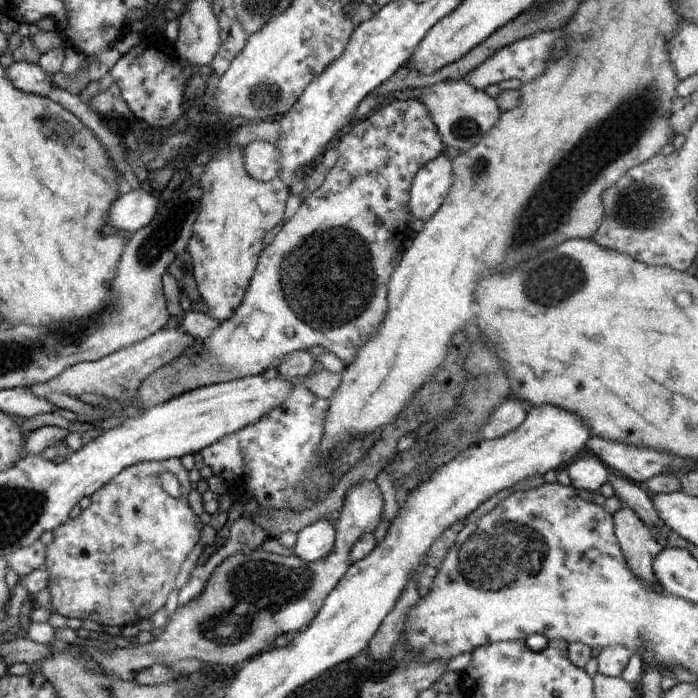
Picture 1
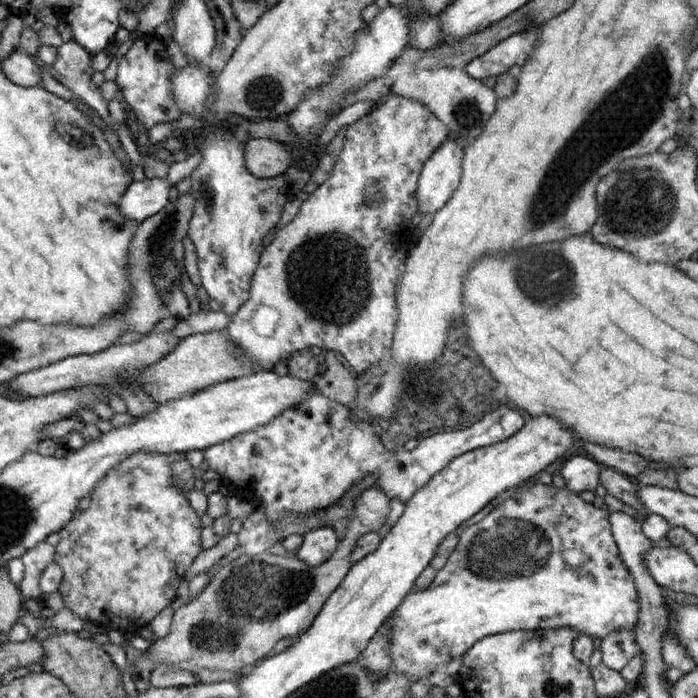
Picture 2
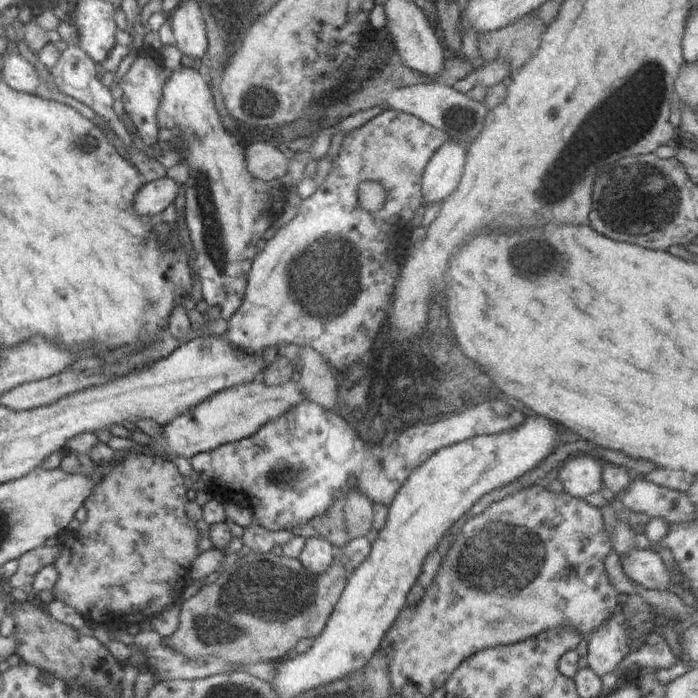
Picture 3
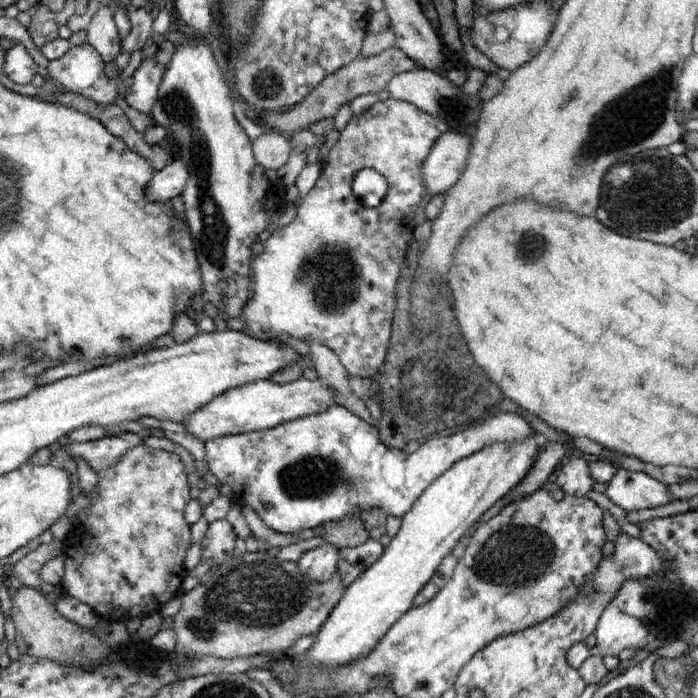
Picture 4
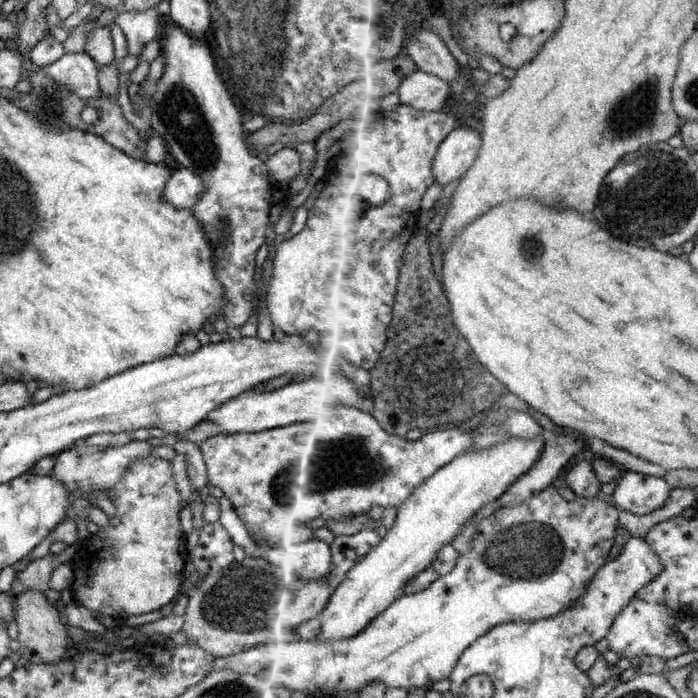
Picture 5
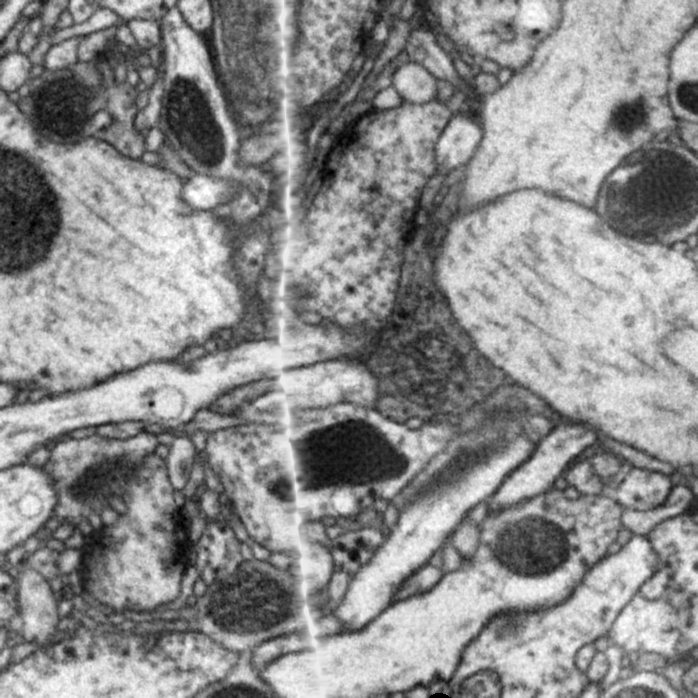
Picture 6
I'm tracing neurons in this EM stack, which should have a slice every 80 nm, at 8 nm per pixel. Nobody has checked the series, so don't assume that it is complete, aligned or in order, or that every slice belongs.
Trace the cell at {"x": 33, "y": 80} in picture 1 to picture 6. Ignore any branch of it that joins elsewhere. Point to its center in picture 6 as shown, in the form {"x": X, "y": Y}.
{"x": 13, "y": 70}

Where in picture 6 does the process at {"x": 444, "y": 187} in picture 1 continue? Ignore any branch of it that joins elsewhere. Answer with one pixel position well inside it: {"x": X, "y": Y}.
{"x": 461, "y": 138}

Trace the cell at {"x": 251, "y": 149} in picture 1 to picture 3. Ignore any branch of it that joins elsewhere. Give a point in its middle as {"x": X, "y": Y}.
{"x": 265, "y": 162}

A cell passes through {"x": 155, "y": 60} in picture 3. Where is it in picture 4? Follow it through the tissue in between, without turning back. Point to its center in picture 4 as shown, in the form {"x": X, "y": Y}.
{"x": 147, "y": 77}

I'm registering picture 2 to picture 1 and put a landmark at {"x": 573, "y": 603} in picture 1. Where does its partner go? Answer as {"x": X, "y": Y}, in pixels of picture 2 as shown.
{"x": 573, "y": 597}

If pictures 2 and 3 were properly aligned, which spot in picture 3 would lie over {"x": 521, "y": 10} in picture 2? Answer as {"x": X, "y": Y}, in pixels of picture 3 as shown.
{"x": 514, "y": 26}

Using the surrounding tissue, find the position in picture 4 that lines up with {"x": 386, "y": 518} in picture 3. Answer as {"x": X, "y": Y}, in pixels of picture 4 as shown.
{"x": 402, "y": 523}

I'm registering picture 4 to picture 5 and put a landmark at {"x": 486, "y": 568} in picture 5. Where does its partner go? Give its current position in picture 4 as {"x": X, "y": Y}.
{"x": 485, "y": 577}

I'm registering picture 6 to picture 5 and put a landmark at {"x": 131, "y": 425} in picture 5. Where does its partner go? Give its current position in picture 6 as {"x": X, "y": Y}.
{"x": 131, "y": 418}

